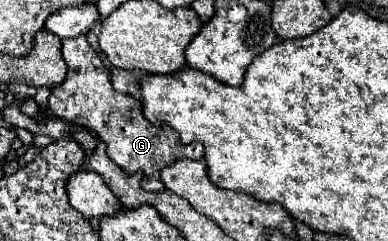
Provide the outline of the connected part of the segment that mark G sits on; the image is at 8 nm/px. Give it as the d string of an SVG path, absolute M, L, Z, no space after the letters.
M86 35L64 39L62 41L62 57L68 65L68 77L62 85L52 89L52 95L48 99L48 111L54 117L60 117L70 123L84 125L92 129L102 141L108 145L108 157L120 165L126 173L142 171L146 177L148 191L164 191L160 171L178 159L204 159L204 145L202 143L190 143L182 145L178 141L178 133L174 133L170 127L156 127L152 125L144 113L142 105L136 97L124 95L112 89L110 83L110 71L104 67L98 53L92 51L90 43L86 41Z

